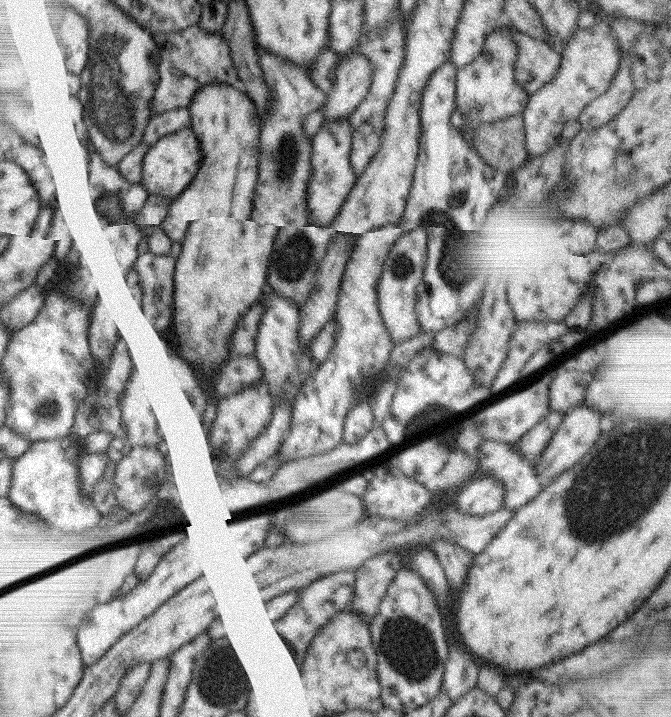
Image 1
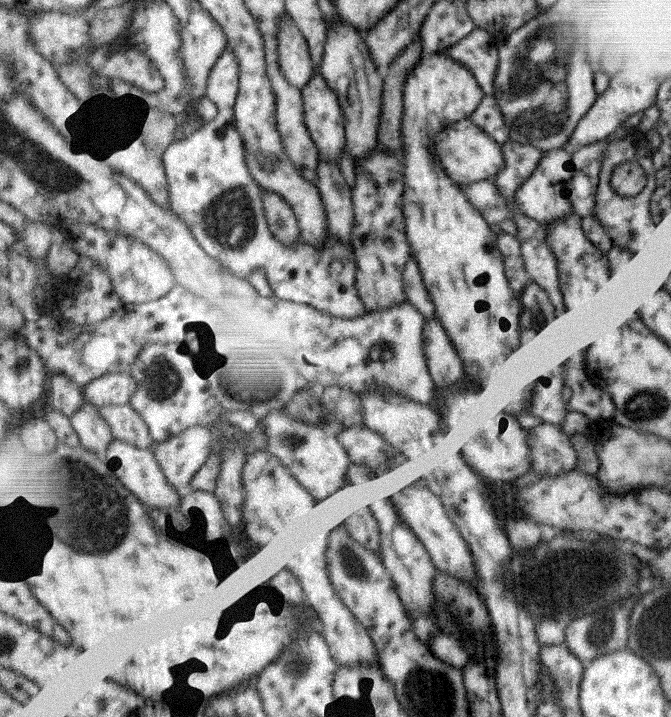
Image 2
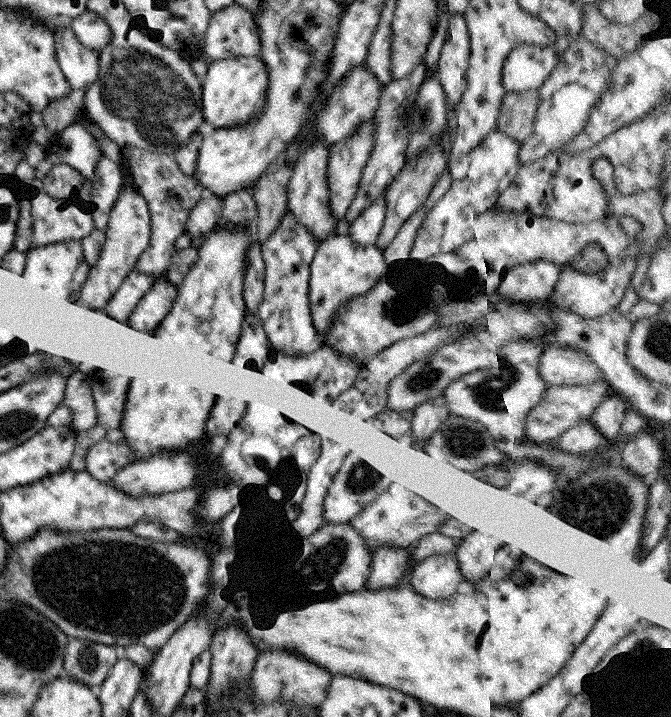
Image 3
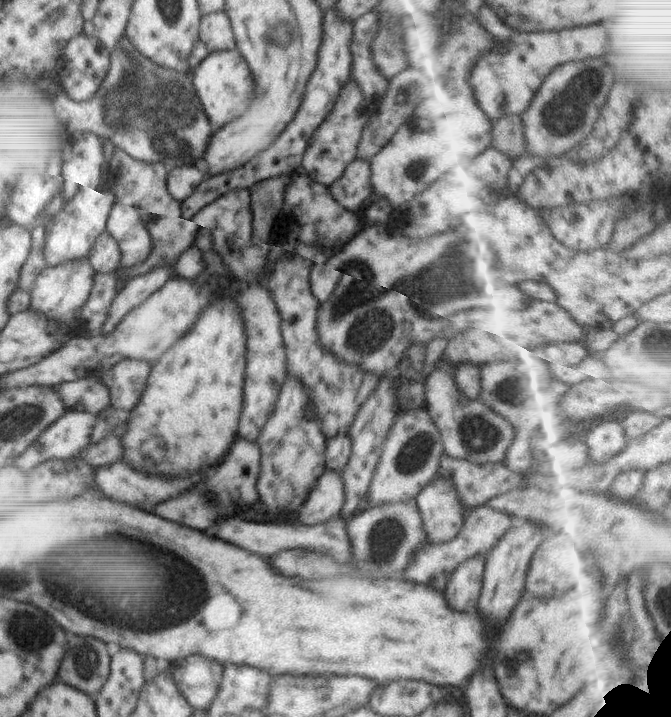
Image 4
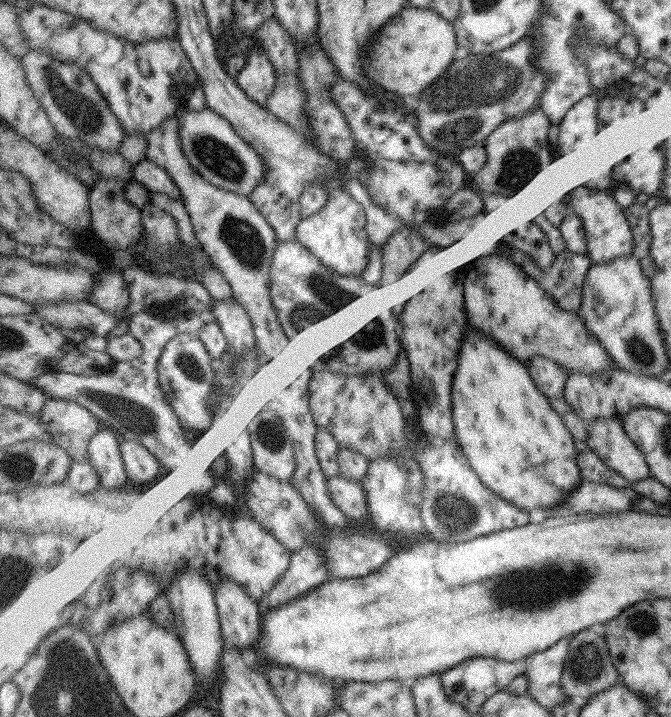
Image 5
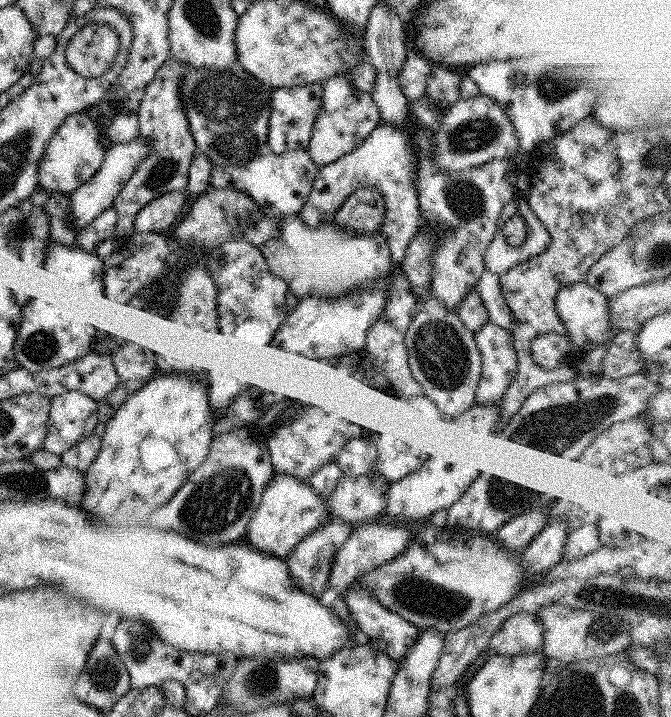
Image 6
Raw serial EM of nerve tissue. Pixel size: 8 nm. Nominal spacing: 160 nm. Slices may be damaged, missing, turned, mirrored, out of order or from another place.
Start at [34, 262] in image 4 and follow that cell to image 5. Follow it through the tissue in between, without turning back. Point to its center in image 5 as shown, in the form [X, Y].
[637, 214]

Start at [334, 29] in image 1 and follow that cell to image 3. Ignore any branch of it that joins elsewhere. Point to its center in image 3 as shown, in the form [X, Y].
[379, 55]

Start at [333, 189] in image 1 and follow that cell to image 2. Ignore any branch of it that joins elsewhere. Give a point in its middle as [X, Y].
[321, 114]

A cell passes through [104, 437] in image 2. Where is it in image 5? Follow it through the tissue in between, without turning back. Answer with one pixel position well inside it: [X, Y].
[140, 467]

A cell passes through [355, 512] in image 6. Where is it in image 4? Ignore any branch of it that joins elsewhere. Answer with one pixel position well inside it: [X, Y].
[325, 501]

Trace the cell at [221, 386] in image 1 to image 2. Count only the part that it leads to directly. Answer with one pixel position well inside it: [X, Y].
[443, 364]

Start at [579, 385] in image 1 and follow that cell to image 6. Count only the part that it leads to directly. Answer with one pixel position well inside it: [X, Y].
[553, 351]

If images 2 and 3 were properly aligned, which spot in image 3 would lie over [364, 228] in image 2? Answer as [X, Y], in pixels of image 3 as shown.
[298, 249]

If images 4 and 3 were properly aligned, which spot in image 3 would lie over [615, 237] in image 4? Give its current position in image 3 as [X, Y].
[623, 203]

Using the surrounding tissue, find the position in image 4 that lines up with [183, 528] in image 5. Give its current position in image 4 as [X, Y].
[516, 537]

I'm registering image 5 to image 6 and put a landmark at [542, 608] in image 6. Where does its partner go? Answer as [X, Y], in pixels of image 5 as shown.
[129, 598]

